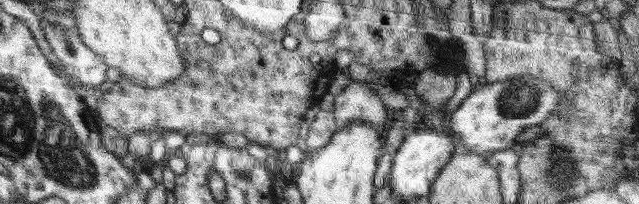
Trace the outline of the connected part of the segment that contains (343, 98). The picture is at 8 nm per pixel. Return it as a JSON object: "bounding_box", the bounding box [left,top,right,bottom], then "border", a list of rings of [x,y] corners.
{"bounding_box":[334,81,394,134],"border":[[[357,81],[335,96],[334,115],[339,129],[355,121],[367,121],[381,134],[385,130],[385,121],[394,116],[371,88]]]}

